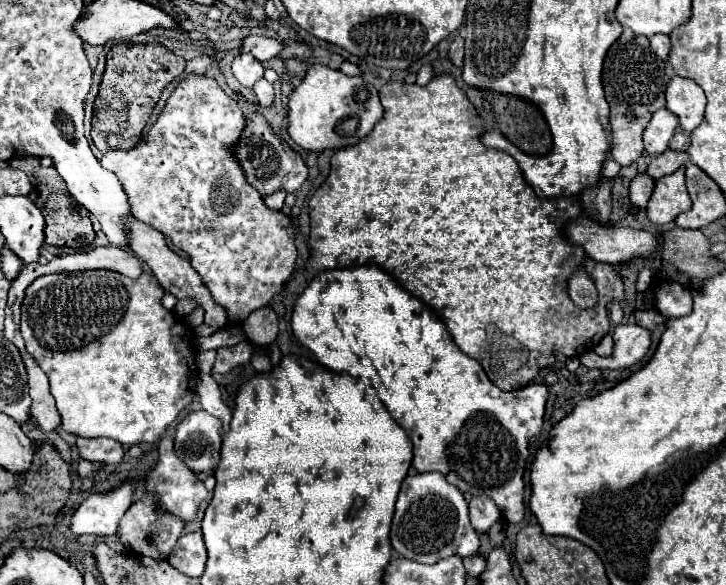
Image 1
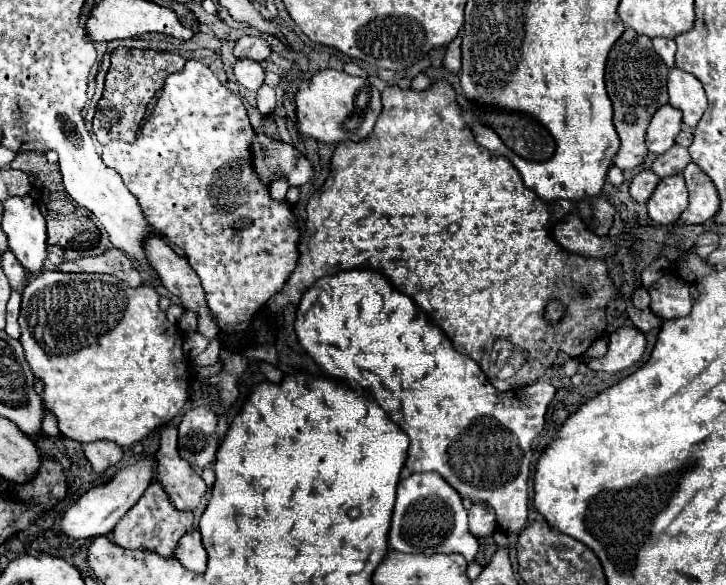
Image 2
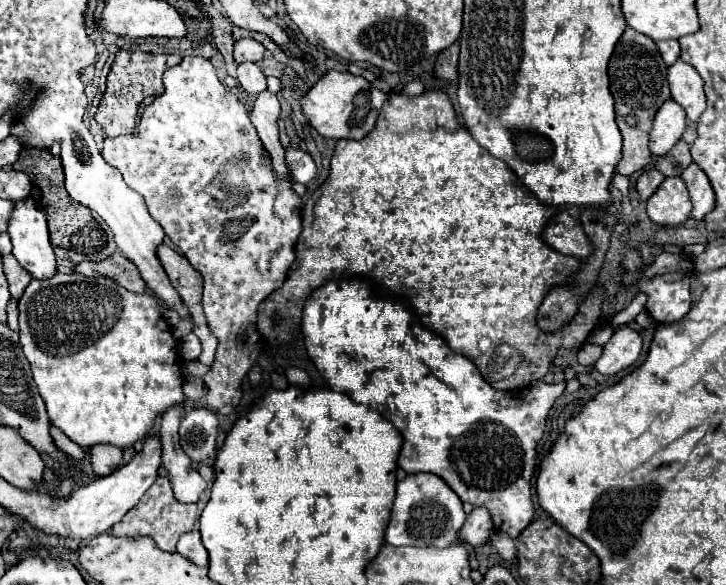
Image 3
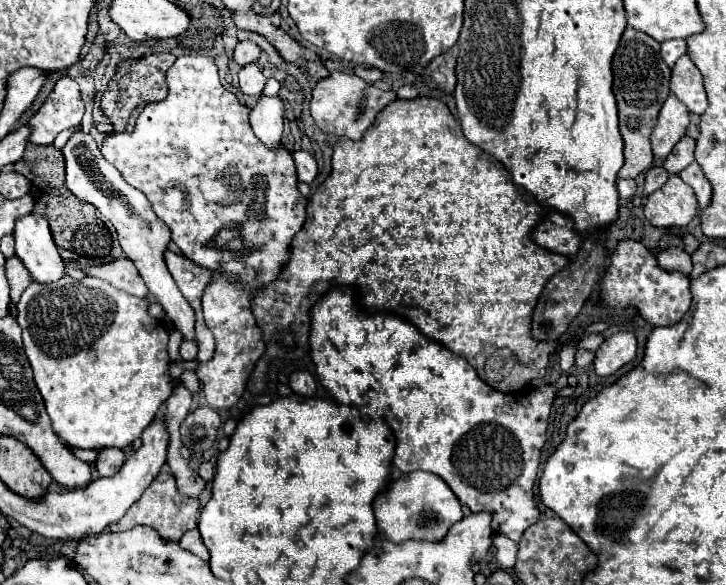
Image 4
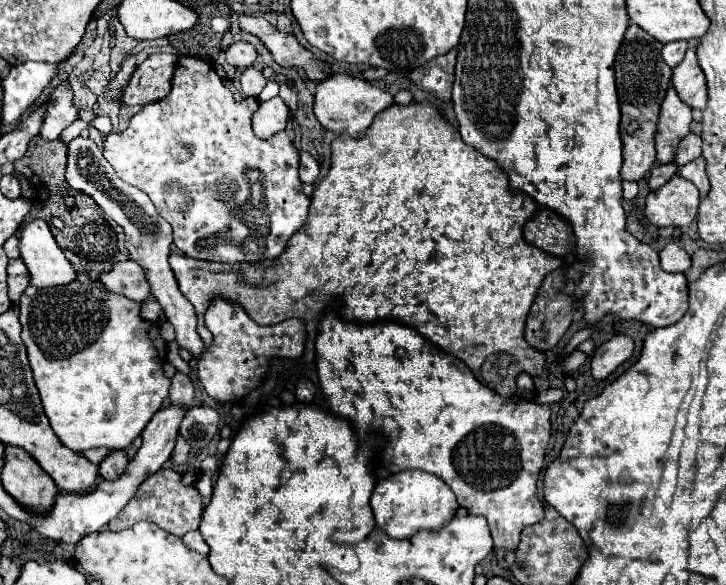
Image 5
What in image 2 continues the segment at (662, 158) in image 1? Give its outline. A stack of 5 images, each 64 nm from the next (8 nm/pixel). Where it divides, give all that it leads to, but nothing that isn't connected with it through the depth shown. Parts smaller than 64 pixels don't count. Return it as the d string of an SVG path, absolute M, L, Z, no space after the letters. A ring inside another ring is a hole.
M674 144L668 152L660 154L660 156L652 162L652 170L654 170L656 174L660 174L662 178L666 178L666 176L672 176L672 174L676 174L676 172L682 172L682 170L688 166L688 162L690 162L688 150L682 148L682 146L678 146L678 144Z

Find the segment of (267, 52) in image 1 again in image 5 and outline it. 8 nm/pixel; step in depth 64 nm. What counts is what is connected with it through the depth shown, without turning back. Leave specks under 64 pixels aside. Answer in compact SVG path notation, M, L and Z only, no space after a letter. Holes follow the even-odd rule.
M242 40L230 44L230 46L224 50L224 54L226 54L226 62L228 62L230 66L234 66L234 68L248 68L248 66L252 66L254 60L256 60L256 50L254 50L254 46L248 44L248 42L242 42Z

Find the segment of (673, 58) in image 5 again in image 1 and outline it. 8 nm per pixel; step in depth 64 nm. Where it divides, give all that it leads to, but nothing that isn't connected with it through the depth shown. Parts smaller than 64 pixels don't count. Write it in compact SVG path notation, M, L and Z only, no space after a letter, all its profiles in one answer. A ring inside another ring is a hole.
M656 34L650 38L650 46L652 50L664 60L668 62L668 54L670 54L670 38L666 34Z

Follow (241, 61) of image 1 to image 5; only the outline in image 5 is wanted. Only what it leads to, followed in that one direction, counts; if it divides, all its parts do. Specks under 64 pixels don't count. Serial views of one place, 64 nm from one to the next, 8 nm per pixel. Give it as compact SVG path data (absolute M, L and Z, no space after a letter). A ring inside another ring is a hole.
M250 66L250 68L246 68L246 70L242 72L240 82L242 82L242 92L244 92L244 96L250 96L250 98L258 98L258 94L260 94L262 88L266 86L266 78L264 78L262 72L260 72L258 68L254 68L254 66Z

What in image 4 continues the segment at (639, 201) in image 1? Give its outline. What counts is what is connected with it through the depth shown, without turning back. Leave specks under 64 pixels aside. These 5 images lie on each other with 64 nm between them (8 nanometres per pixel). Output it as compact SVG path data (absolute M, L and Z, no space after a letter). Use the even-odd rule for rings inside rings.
M652 166L648 172L646 172L646 184L644 184L644 192L646 194L652 194L654 190L658 190L666 180L668 180L668 172L666 168L662 166Z

